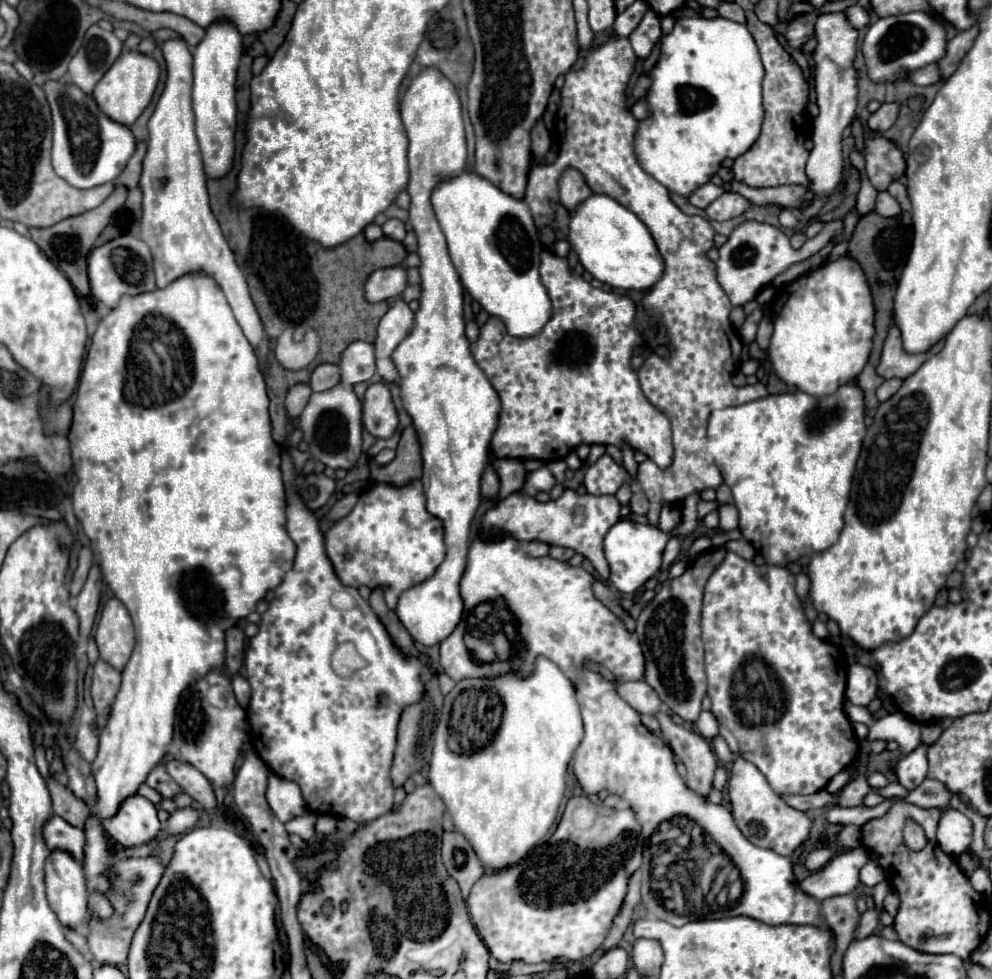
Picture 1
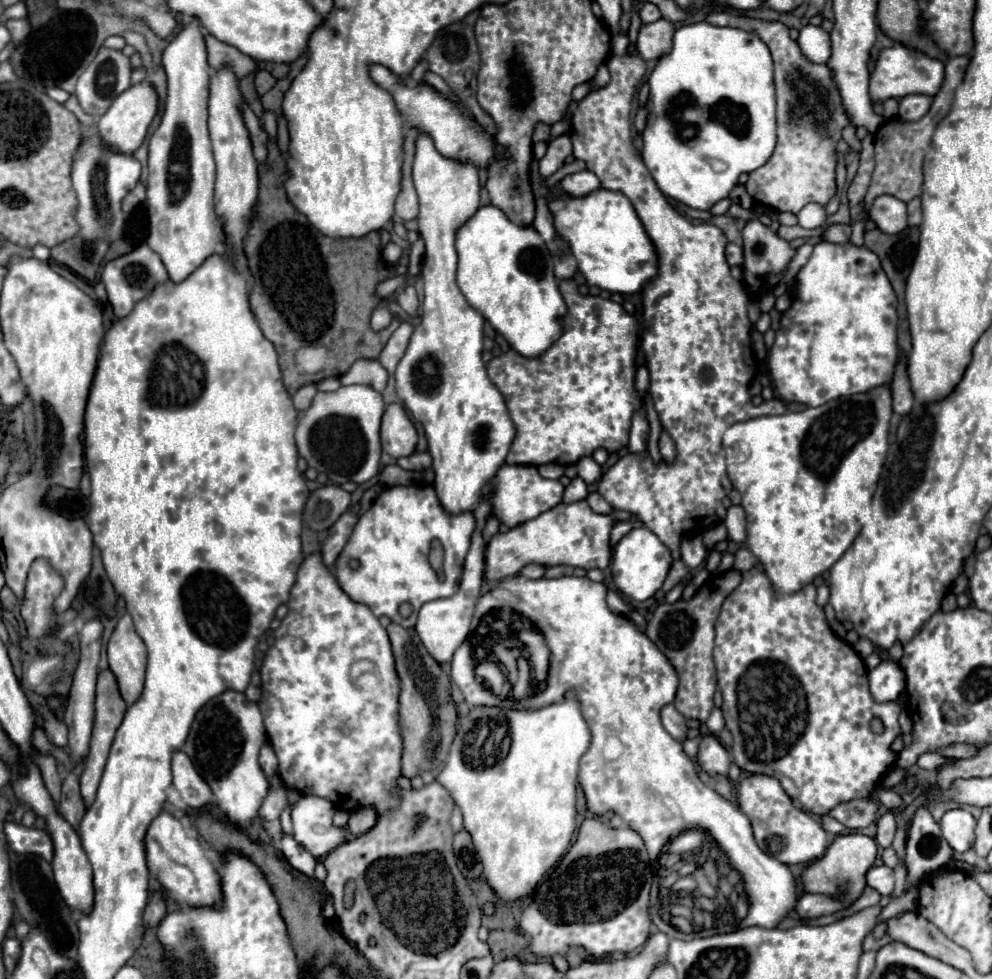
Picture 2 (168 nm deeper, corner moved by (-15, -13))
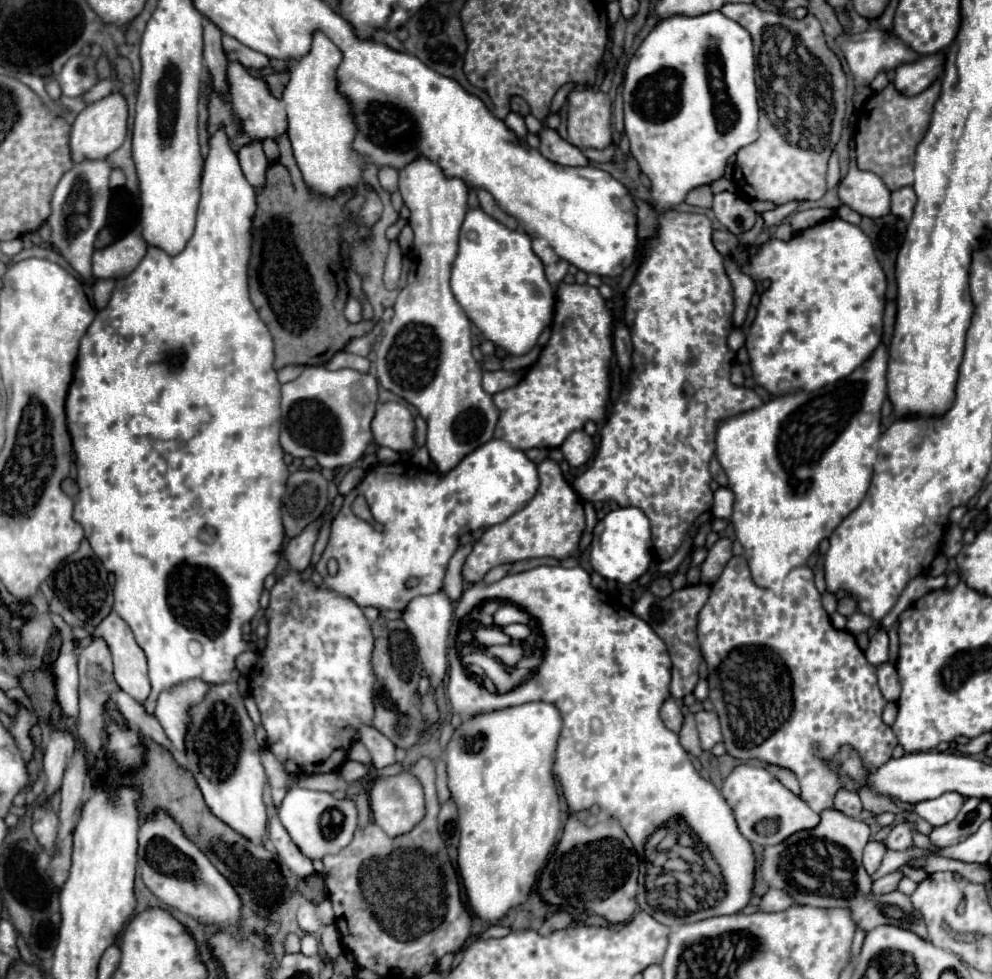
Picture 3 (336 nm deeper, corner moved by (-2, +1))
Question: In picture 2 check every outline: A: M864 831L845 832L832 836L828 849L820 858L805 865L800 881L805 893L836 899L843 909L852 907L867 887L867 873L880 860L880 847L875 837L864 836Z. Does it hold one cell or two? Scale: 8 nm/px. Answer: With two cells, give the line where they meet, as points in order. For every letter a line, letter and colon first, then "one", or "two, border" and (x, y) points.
A: one

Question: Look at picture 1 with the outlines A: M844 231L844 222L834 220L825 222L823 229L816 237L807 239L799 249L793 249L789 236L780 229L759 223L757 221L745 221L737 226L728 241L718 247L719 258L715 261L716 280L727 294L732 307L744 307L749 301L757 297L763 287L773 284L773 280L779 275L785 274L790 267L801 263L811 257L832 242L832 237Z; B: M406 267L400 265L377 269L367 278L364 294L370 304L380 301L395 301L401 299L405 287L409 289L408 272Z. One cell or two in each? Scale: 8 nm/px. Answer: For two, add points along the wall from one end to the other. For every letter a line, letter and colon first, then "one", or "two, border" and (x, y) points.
A: one
B: one

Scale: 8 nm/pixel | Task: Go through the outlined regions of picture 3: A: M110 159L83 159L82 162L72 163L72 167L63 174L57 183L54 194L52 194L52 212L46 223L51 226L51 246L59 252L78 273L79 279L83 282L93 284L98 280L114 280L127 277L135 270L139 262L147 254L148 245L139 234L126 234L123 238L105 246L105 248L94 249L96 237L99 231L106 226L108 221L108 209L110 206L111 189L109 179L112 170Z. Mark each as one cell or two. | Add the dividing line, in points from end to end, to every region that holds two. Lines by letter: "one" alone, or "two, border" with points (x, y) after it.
A: two, border (94, 249), (91, 254), (91, 272), (96, 278)

